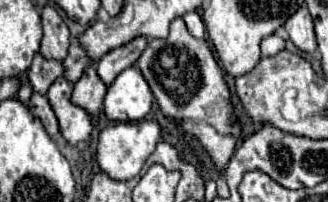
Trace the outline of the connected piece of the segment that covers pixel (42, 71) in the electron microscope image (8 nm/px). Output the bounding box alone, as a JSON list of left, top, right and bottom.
[28,53,62,95]

